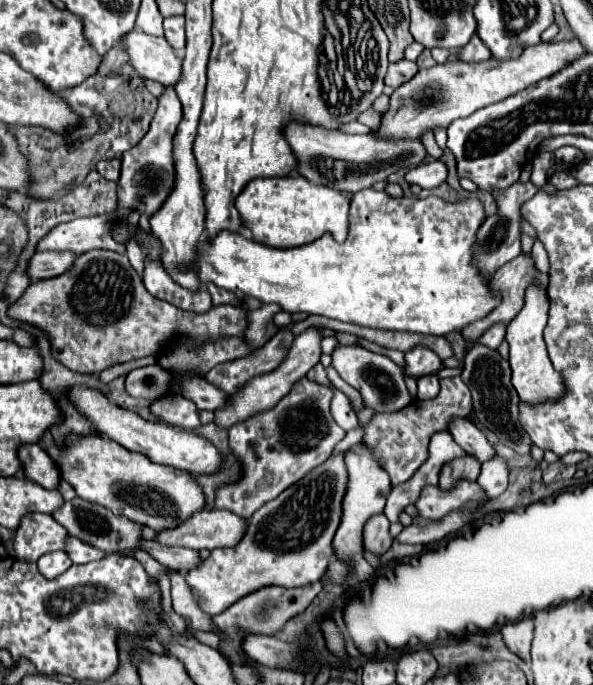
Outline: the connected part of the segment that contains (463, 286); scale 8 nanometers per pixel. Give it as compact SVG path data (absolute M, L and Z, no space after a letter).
M362 189L358 193L354 193L352 201L350 201L350 233L348 239L344 243L336 243L332 241L332 237L324 235L320 241L316 243L308 243L296 249L272 249L266 245L260 245L252 239L246 239L240 233L230 233L230 231L222 231L218 233L216 239L204 239L200 249L198 249L198 277L204 283L214 283L216 287L234 291L238 295L246 295L246 297L254 297L262 303L278 303L282 305L284 311L288 313L310 313L310 315L322 315L322 317L330 317L330 319L338 319L338 321L348 321L348 323L356 323L362 327L372 327L372 329L390 329L390 331L410 331L410 333L420 333L420 335L448 335L454 331L462 331L464 325L468 327L474 321L484 319L498 303L500 303L500 293L494 291L490 287L490 277L486 277L484 273L480 273L480 269L476 269L474 263L474 243L476 243L476 233L480 229L480 225L486 221L486 211L482 201L478 201L476 197L466 197L458 203L448 203L436 195L430 195L426 199L418 199L412 195L404 195L400 199L390 197L386 191L376 191L376 189Z

